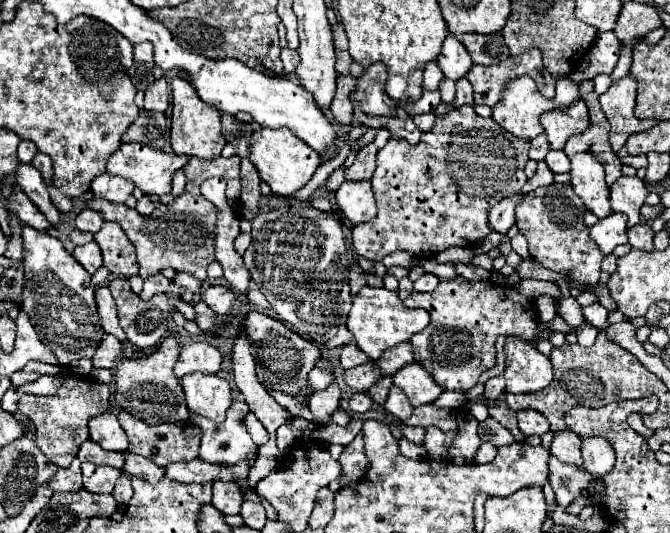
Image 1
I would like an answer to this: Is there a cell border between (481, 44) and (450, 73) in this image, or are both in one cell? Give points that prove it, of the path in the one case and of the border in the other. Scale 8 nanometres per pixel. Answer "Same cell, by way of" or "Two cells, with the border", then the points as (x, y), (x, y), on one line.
Two cells, with the border (459, 38), (461, 40), (461, 43), (465, 45), (465, 49), (469, 51), (469, 55), (471, 55), (471, 59), (473, 60), (474, 64)

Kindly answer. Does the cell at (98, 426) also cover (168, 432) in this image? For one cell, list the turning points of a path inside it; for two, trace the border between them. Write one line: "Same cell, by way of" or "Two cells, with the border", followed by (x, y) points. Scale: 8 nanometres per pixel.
Two cells, with the border (117, 416), (119, 418), (119, 423), (121, 424), (121, 427), (125, 430), (126, 436), (129, 440), (128, 450)

